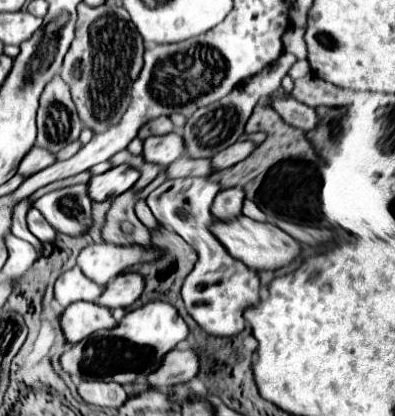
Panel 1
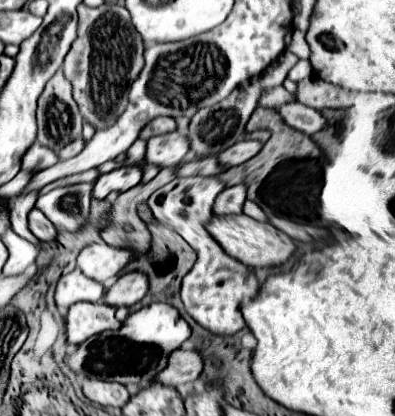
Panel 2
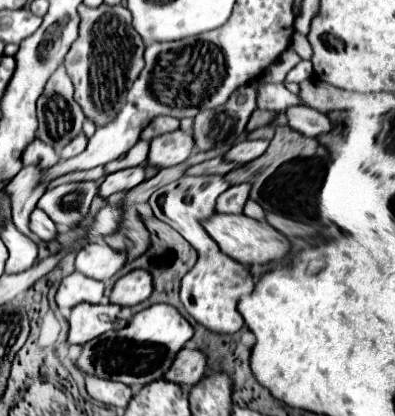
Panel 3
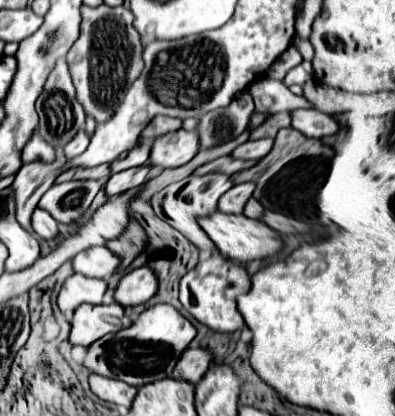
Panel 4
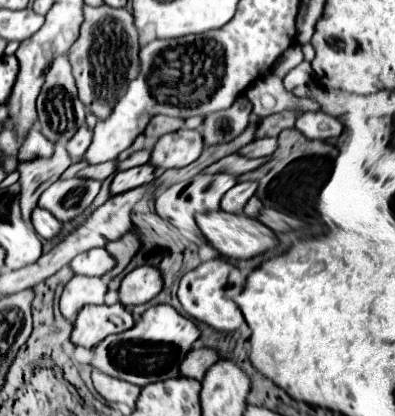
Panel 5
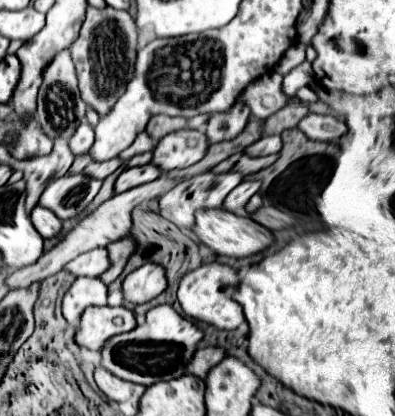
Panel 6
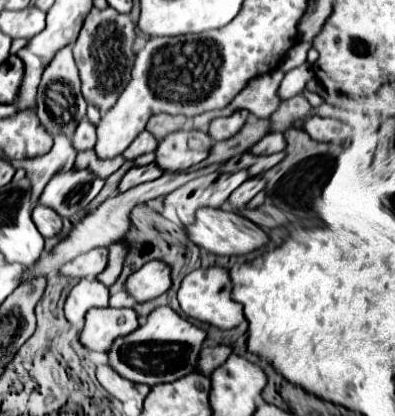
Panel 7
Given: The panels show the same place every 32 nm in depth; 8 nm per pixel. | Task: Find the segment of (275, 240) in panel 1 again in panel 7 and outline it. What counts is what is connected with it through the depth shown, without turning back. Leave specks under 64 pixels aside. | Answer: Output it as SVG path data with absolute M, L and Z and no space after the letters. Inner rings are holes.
M200 208L196 212L196 222L186 226L184 232L196 246L200 246L206 252L216 254L216 256L248 254L268 242L268 234L264 230L260 230L256 224L252 224L248 218L244 218L236 212L224 212L220 208Z

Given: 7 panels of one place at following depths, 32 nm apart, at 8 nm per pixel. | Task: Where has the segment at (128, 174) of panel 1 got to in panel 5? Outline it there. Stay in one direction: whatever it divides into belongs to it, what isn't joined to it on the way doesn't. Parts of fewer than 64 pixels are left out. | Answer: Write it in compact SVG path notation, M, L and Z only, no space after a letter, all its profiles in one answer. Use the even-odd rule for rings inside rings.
M144 164L144 166L136 166L136 168L130 168L130 170L124 170L124 172L118 172L112 180L112 194L120 194L120 192L126 192L130 188L136 188L136 186L142 186L142 184L148 184L156 178L156 170L152 164Z

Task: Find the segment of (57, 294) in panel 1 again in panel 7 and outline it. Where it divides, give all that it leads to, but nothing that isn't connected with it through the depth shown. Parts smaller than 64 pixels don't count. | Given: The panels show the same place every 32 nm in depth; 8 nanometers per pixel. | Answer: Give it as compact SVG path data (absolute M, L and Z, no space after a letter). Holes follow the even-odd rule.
M80 280L66 298L66 318L72 326L84 326L84 316L92 308L108 306L108 288L98 280Z

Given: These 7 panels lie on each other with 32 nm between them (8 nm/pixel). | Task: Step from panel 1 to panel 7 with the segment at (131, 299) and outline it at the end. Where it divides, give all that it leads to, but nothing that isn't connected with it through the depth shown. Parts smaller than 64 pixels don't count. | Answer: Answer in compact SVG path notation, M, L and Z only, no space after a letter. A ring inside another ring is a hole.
M162 260L144 264L126 282L126 290L136 302L158 298L170 286L172 286L172 268L168 268L168 264Z

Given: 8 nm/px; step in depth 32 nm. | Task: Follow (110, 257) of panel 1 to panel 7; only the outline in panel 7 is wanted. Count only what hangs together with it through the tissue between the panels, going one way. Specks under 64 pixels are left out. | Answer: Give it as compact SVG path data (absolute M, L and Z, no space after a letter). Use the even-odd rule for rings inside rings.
M92 248L90 252L84 252L76 256L74 260L66 262L60 268L60 274L66 278L86 278L86 276L98 276L108 262L108 250L106 248Z

